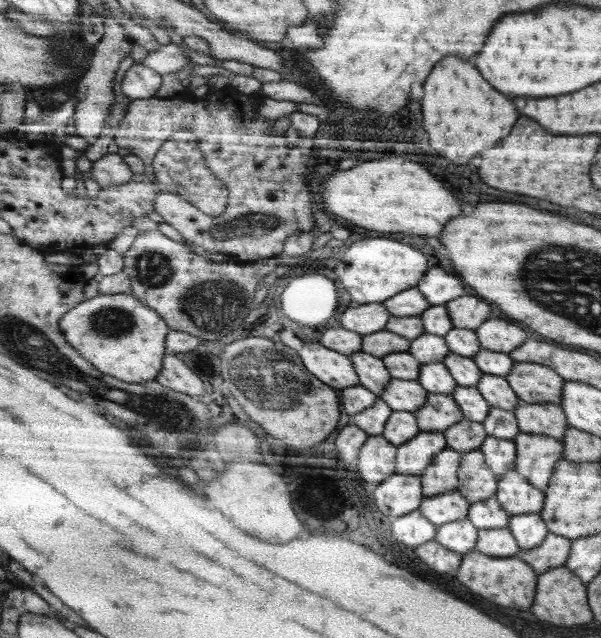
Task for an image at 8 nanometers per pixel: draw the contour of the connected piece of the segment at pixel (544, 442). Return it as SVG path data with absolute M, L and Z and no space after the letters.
M525 432L518 433L513 441L516 444L515 472L524 476L530 484L545 491L549 486L549 480L553 477L554 470L556 470L556 465L564 458L565 445L553 436Z

